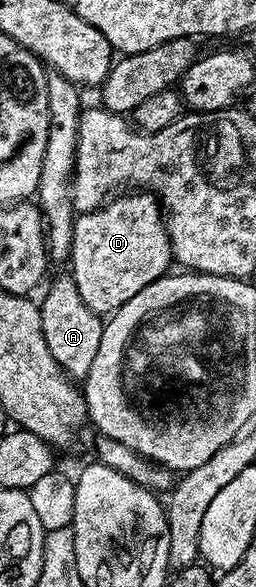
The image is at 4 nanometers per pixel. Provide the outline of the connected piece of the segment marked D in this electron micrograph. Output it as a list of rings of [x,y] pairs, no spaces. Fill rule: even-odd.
[[[116,195],[93,211],[78,213],[75,217],[69,274],[75,279],[77,294],[81,294],[81,302],[85,302],[89,310],[98,314],[110,314],[125,306],[129,298],[133,298],[133,294],[145,290],[145,286],[168,275],[170,268],[167,267],[172,267],[173,264],[171,239],[167,233],[164,209],[154,195],[135,195],[139,196]]]

